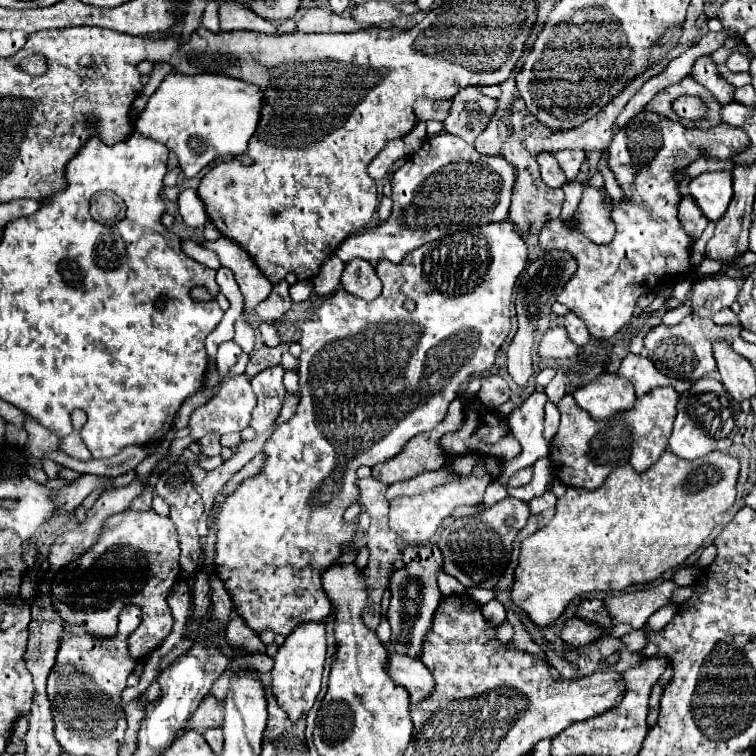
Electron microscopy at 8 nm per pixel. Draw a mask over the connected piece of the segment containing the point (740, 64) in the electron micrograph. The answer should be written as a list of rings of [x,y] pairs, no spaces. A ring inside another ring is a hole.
[[[732,52],[726,60],[726,66],[732,70],[732,72],[748,72],[748,58],[746,56],[740,56],[740,52]]]

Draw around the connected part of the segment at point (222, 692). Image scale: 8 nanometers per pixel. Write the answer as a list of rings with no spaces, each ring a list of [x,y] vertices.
[[[226,670],[226,672],[216,680],[216,684],[212,686],[212,694],[214,694],[218,700],[224,700],[224,696],[226,696],[226,692],[228,692],[228,680],[230,680],[230,672]]]

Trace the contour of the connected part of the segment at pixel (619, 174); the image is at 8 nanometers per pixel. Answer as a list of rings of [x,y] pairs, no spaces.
[[[640,112],[634,116],[626,128],[620,128],[614,134],[614,140],[608,148],[608,166],[614,172],[624,198],[614,204],[612,208],[612,220],[616,224],[616,236],[606,246],[596,246],[590,242],[582,232],[570,228],[562,218],[556,218],[548,224],[544,224],[540,232],[540,246],[544,250],[564,248],[570,250],[578,260],[576,274],[568,280],[562,294],[558,296],[558,302],[568,306],[578,318],[584,320],[584,324],[590,330],[592,338],[612,338],[616,332],[620,332],[626,324],[632,320],[634,306],[642,294],[654,292],[654,288],[662,282],[676,282],[680,278],[686,278],[690,274],[690,255],[694,240],[684,232],[680,220],[678,220],[678,204],[680,204],[680,190],[678,182],[684,178],[684,170],[702,154],[709,154],[711,158],[730,159],[736,152],[744,150],[748,146],[748,138],[742,130],[720,124],[708,130],[700,128],[684,128],[682,124],[674,124],[672,120],[656,114],[656,112]]]

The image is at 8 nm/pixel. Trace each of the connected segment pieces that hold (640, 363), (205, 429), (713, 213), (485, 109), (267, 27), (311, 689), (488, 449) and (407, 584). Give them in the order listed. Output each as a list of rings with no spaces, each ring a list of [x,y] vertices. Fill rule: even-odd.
[[[628,354],[622,360],[618,374],[628,378],[634,384],[636,396],[642,396],[642,394],[646,394],[646,392],[650,392],[652,388],[658,388],[658,386],[672,386],[680,394],[690,388],[690,382],[676,380],[676,378],[660,374],[660,370],[656,370],[656,366],[652,364],[652,360],[648,360],[648,356]]]
[[[238,374],[226,380],[224,385],[205,405],[195,410],[189,419],[190,436],[193,442],[198,443],[207,433],[224,434],[224,428],[240,428],[240,432],[250,424],[250,412],[256,406],[256,396],[250,388],[250,378],[246,374]]]
[[[716,170],[696,176],[688,192],[694,196],[708,220],[720,220],[732,200],[732,174],[728,170]]]
[[[478,88],[460,90],[456,98],[452,98],[452,112],[444,120],[444,130],[448,134],[456,134],[468,144],[474,144],[476,136],[486,128],[490,118],[494,116],[496,100],[482,96]]]
[[[224,2],[218,8],[220,16],[220,30],[254,30],[254,32],[264,32],[264,34],[285,34],[297,29],[296,23],[287,19],[280,26],[252,14],[252,10],[244,8],[238,2]]]
[[[300,624],[278,648],[274,656],[274,668],[270,672],[272,674],[270,688],[280,708],[288,714],[290,722],[296,722],[300,716],[308,714],[308,710],[316,702],[316,696],[320,692],[320,682],[322,682],[324,660],[326,660],[324,624]]]
[[[506,434],[496,444],[480,442],[478,444],[478,452],[481,454],[492,454],[492,456],[498,456],[502,460],[512,460],[512,458],[516,458],[520,454],[520,444],[518,444],[518,440],[512,434]]]
[[[428,542],[428,544],[408,546],[406,550],[402,550],[402,558],[404,558],[404,568],[392,572],[390,576],[392,600],[388,608],[388,620],[392,626],[392,636],[390,636],[388,652],[406,654],[418,660],[422,654],[424,636],[432,628],[432,618],[442,598],[438,584],[436,584],[436,572],[442,568],[442,556],[436,544]]]

